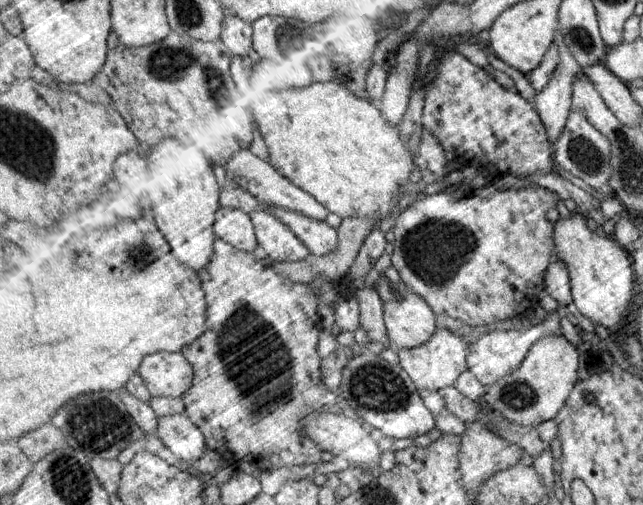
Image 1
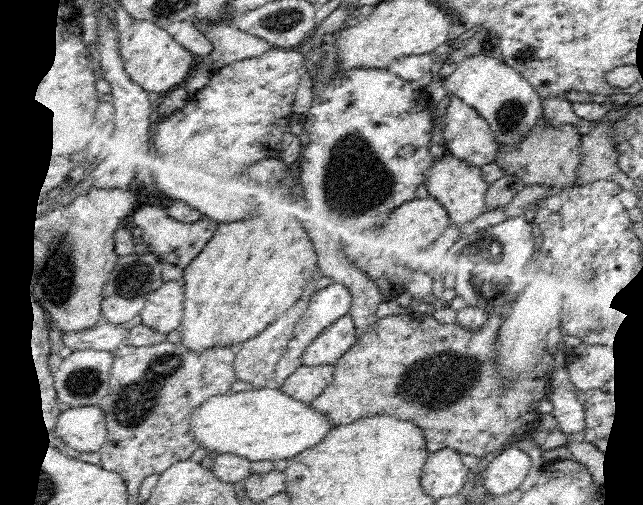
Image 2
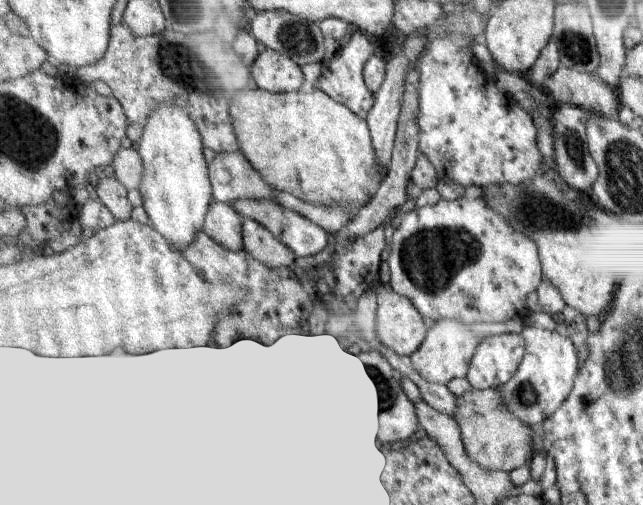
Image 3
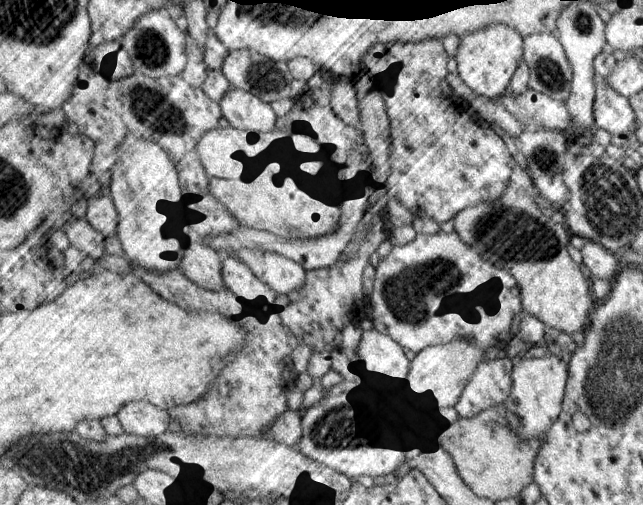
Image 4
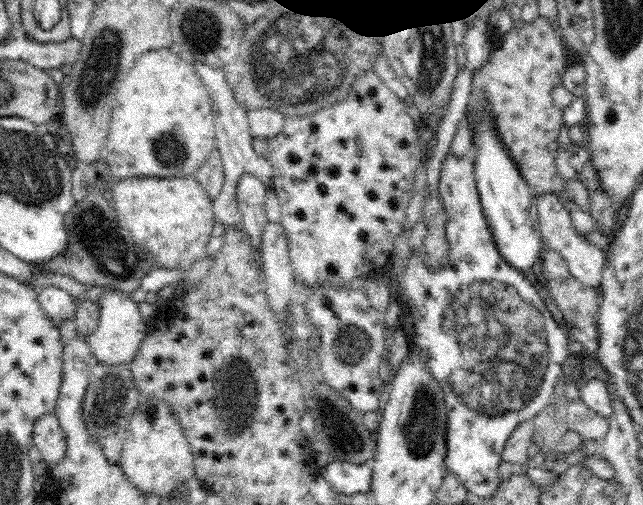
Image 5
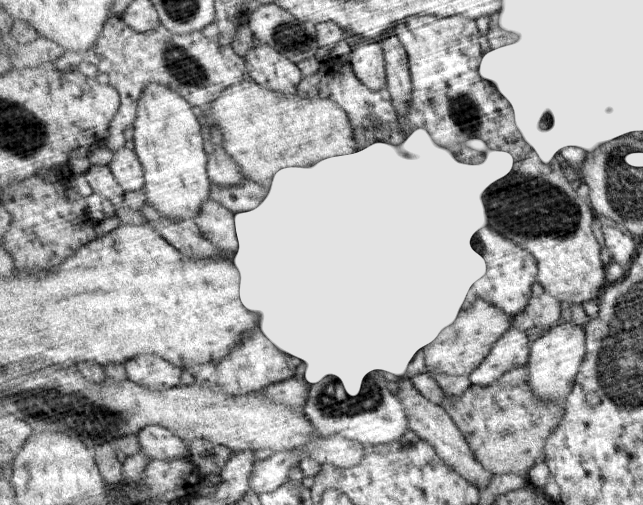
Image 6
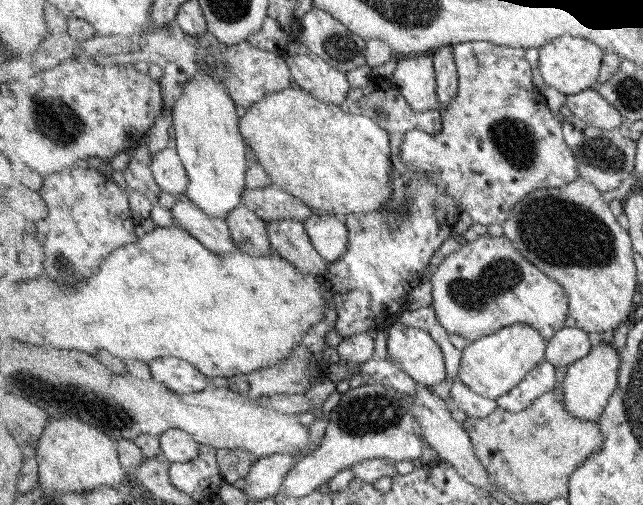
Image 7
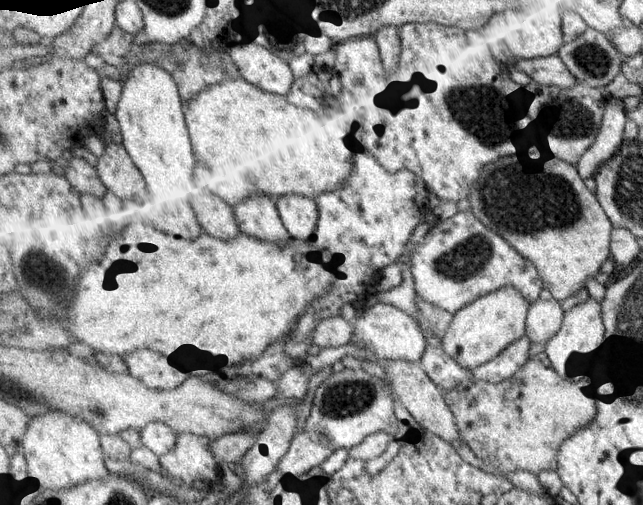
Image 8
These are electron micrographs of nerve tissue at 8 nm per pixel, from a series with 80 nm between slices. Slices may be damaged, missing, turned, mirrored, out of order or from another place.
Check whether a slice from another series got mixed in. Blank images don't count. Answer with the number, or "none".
5

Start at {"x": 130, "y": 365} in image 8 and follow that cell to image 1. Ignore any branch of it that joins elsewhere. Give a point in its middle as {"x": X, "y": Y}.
{"x": 166, "y": 374}

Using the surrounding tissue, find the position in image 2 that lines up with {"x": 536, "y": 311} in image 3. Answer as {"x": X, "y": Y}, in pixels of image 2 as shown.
{"x": 428, "y": 86}

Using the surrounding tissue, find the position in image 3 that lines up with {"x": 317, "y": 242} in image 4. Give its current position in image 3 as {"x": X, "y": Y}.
{"x": 338, "y": 206}

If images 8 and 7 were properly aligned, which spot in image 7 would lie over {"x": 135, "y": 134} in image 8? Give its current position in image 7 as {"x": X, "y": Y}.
{"x": 187, "y": 134}

